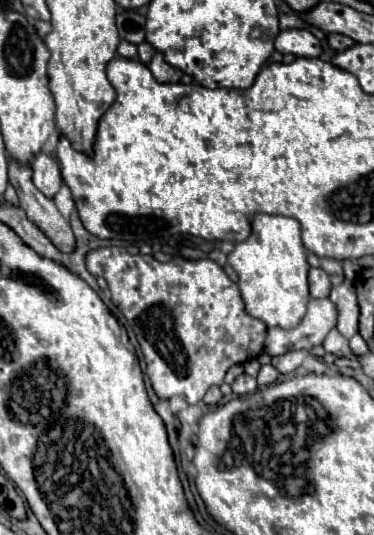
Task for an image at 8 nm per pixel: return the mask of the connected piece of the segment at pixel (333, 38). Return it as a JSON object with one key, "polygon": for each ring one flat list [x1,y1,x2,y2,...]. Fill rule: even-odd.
{"polygon":[[331,33,331,35,327,35,327,43,329,43,329,47,335,49,335,51,345,51,345,49,349,49,355,41,353,41,351,37,347,37,347,35]]}

